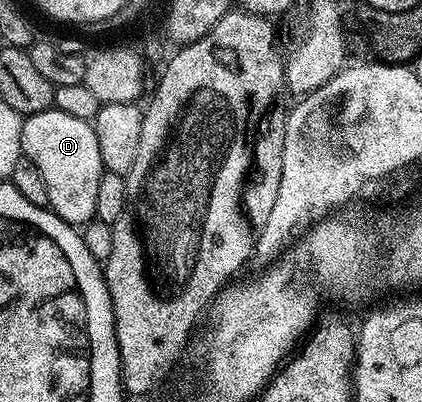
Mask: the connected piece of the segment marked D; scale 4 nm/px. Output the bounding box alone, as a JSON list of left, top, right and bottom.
[21,106,105,226]

